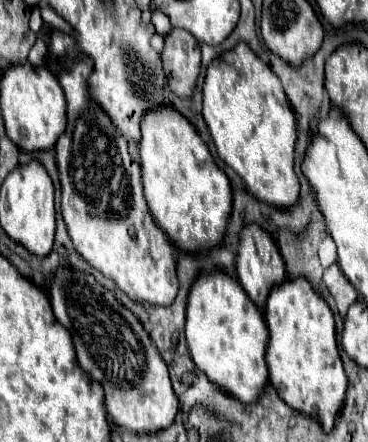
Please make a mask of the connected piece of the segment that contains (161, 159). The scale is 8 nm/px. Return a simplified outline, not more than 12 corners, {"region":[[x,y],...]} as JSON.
{"region":[[175,107],[141,121],[149,211],[189,253],[219,245],[229,177]]}

